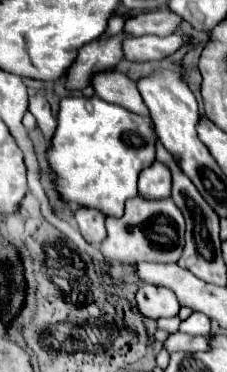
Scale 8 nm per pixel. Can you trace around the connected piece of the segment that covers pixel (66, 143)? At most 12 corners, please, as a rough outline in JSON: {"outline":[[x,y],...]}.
{"outline":[[60,101],[46,149],[60,199],[122,217],[154,163],[146,117]]}

